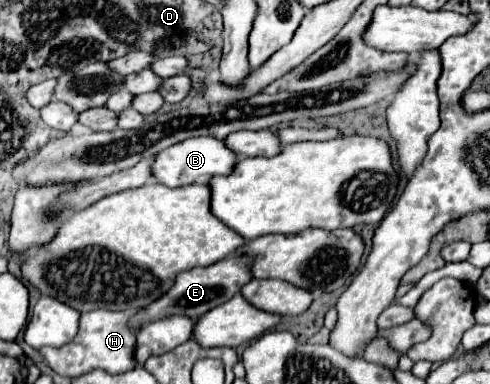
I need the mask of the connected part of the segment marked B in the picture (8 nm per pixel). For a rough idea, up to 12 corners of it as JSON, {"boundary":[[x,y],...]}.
{"boundary":[[185,139],[155,157],[167,187],[231,175],[239,157],[219,139]]}

